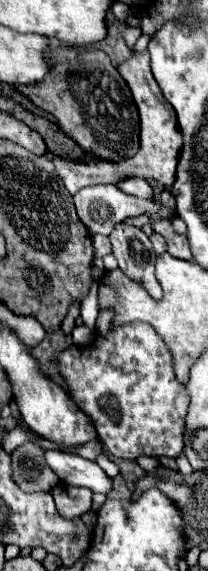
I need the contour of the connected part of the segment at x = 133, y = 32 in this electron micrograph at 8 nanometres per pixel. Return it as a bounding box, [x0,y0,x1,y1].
[116,21,142,50]

